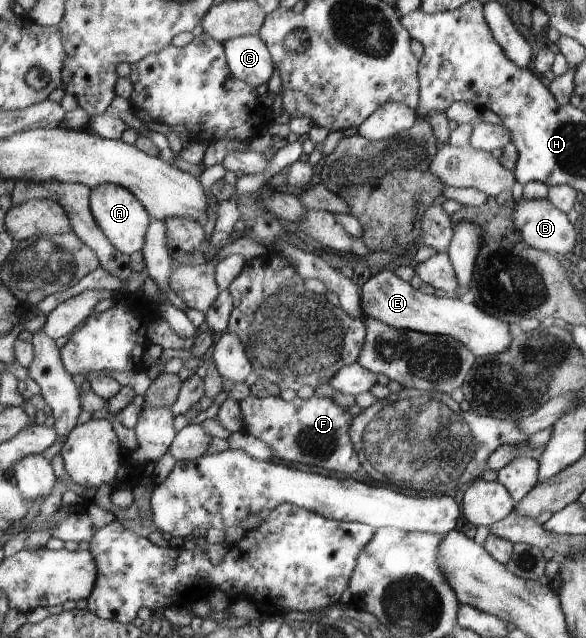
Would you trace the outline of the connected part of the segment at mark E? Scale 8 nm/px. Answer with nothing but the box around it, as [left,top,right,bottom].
[360,268,514,358]

